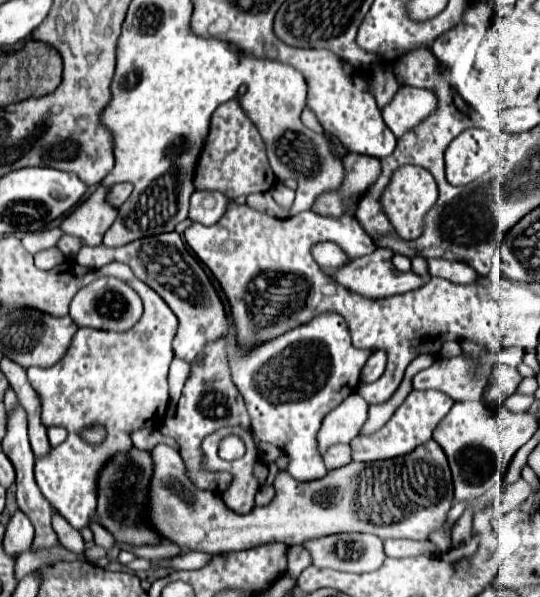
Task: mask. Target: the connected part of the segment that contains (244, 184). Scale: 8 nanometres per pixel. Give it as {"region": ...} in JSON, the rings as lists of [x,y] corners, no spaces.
{"region":[[[237,101],[219,105],[213,113],[209,141],[205,153],[201,153],[201,165],[197,165],[197,189],[221,191],[235,199],[239,195],[263,193],[275,185],[275,175],[267,163],[265,145],[257,127],[247,119]]]}

